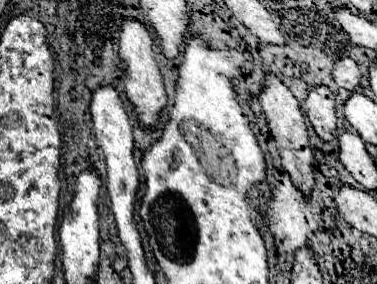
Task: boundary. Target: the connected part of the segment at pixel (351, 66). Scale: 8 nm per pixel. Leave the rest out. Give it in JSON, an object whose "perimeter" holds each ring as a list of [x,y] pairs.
{"perimeter":[[[343,57],[335,65],[333,79],[339,87],[343,87],[347,91],[355,91],[355,89],[359,89],[359,83],[361,83],[361,71],[351,57]]]}

